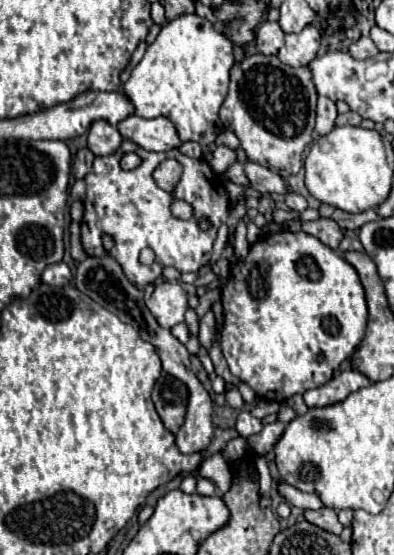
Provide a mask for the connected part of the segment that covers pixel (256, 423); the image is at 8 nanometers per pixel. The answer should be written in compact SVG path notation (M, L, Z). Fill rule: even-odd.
M243 410L237 418L237 432L243 436L243 438L249 438L253 434L259 434L263 430L263 422L259 418L255 418L251 412Z

